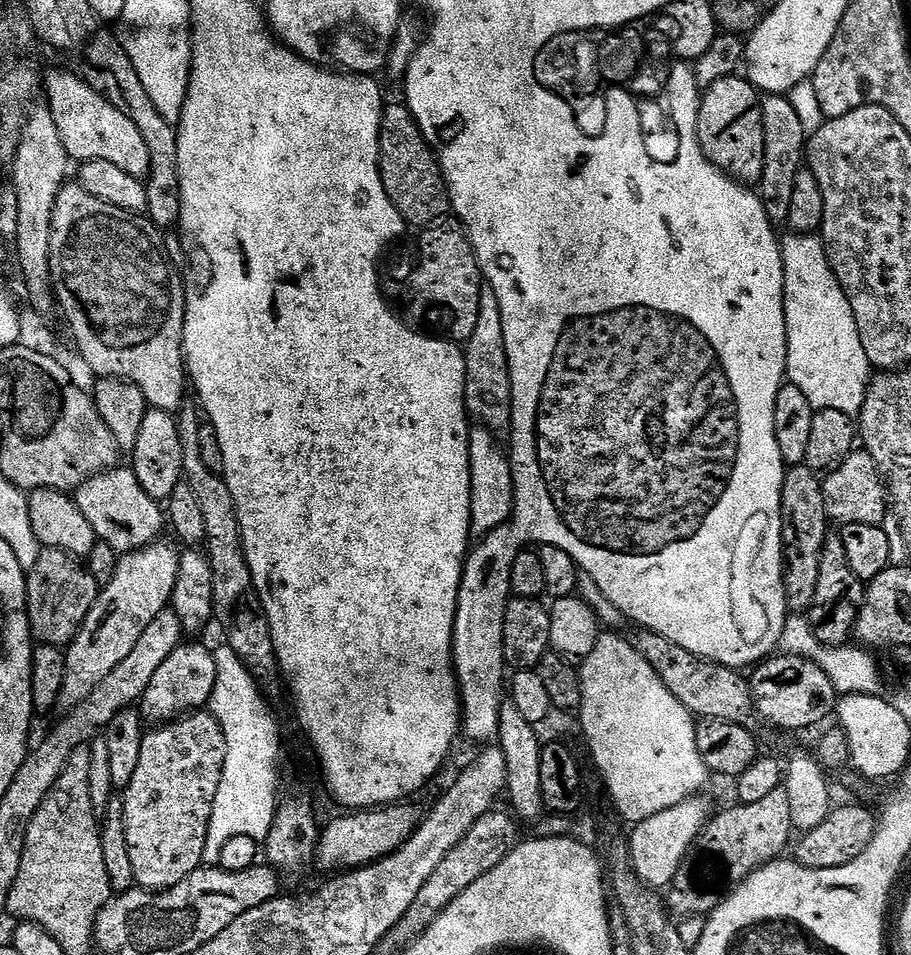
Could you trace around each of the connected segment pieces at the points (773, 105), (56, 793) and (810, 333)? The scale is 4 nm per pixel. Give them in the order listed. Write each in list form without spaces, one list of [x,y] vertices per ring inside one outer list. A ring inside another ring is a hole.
[[[768,94],[763,99],[759,109],[764,127],[764,175],[758,181],[758,188],[761,188],[765,212],[773,225],[780,226],[790,214],[790,194],[794,194],[796,175],[806,160],[806,132],[804,136],[804,120],[787,95]]]
[[[88,744],[73,748],[68,764],[60,772],[54,786],[42,806],[32,816],[24,834],[24,853],[18,870],[18,878],[8,895],[7,911],[20,916],[21,921],[41,924],[54,938],[66,938],[68,920],[74,920],[81,930],[86,926],[92,933],[96,930],[96,916],[104,905],[113,899],[112,883],[106,874],[106,858],[102,858],[101,825],[98,813],[90,802],[90,754]]]
[[[788,234],[779,245],[784,262],[787,379],[806,394],[813,409],[838,410],[847,416],[859,417],[874,369],[866,358],[854,310],[830,266],[823,239],[816,234]]]

